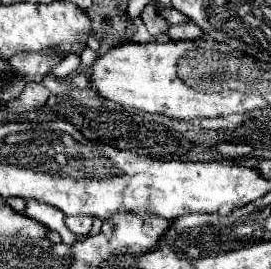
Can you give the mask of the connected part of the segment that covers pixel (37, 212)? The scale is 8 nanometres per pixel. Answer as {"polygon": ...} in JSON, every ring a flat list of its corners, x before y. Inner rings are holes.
{"polygon":[[30,199,26,201,26,215,39,221,48,228,57,231,62,238,62,242,73,245,77,236,73,234,65,225,65,214,51,205]]}

